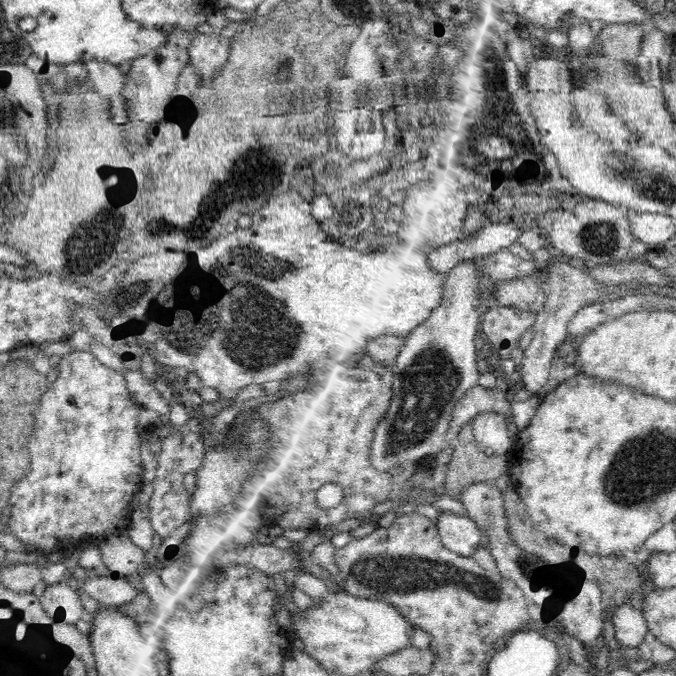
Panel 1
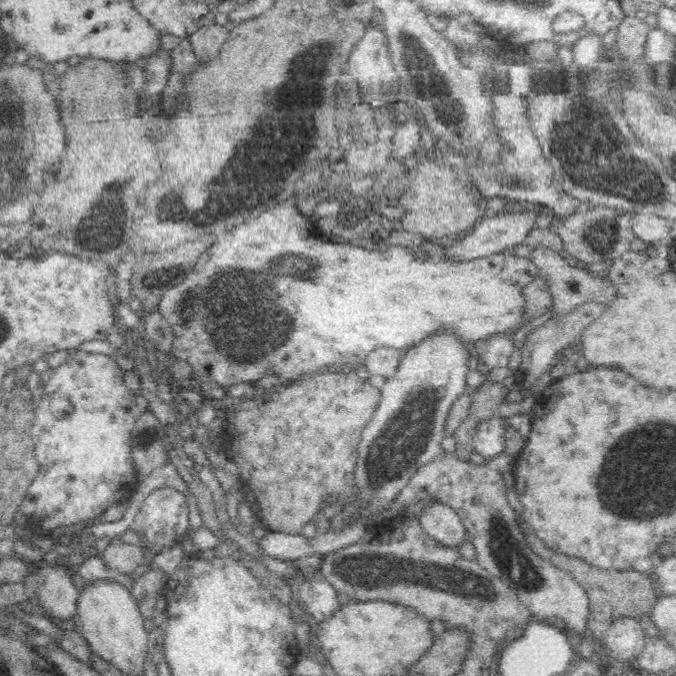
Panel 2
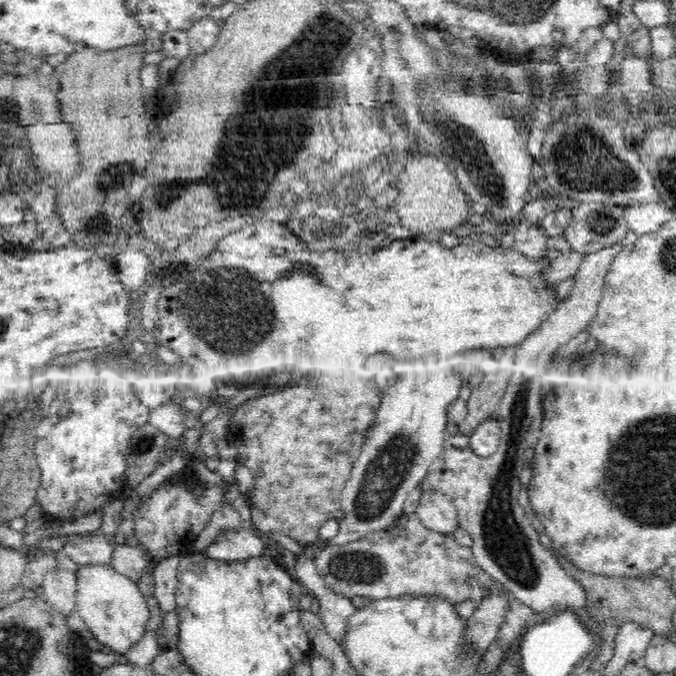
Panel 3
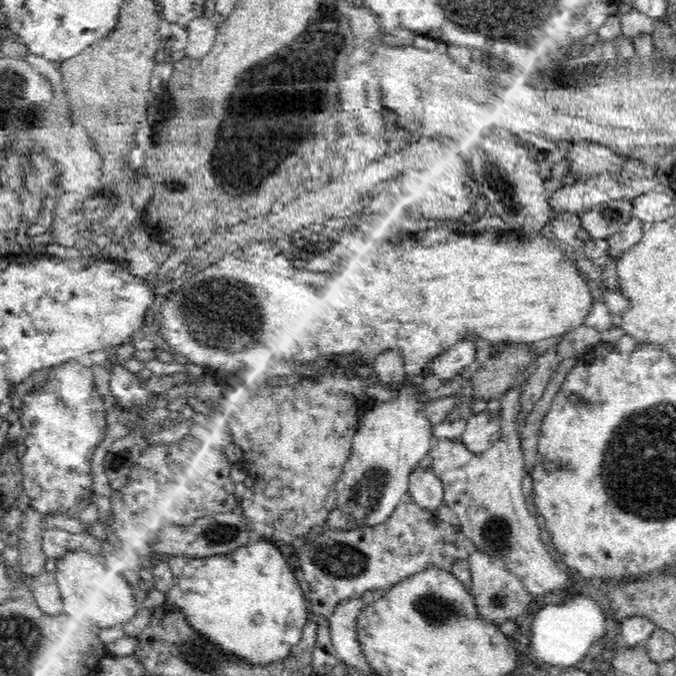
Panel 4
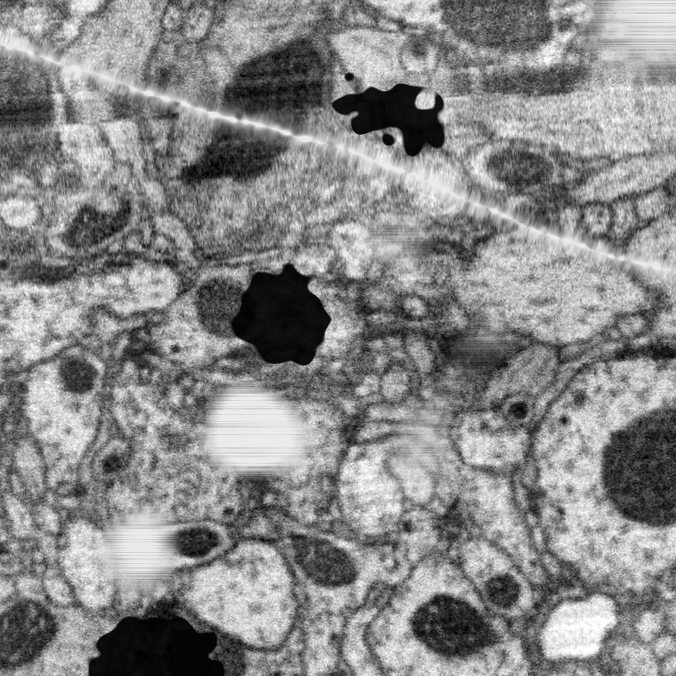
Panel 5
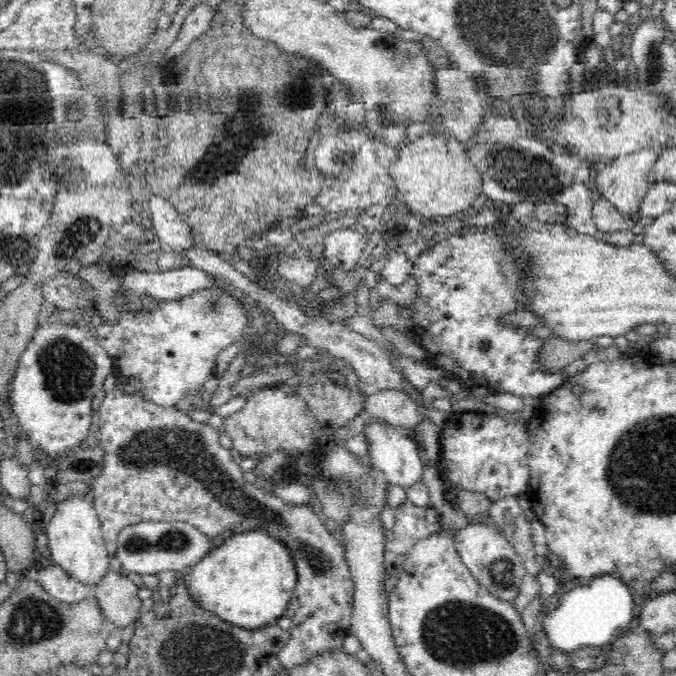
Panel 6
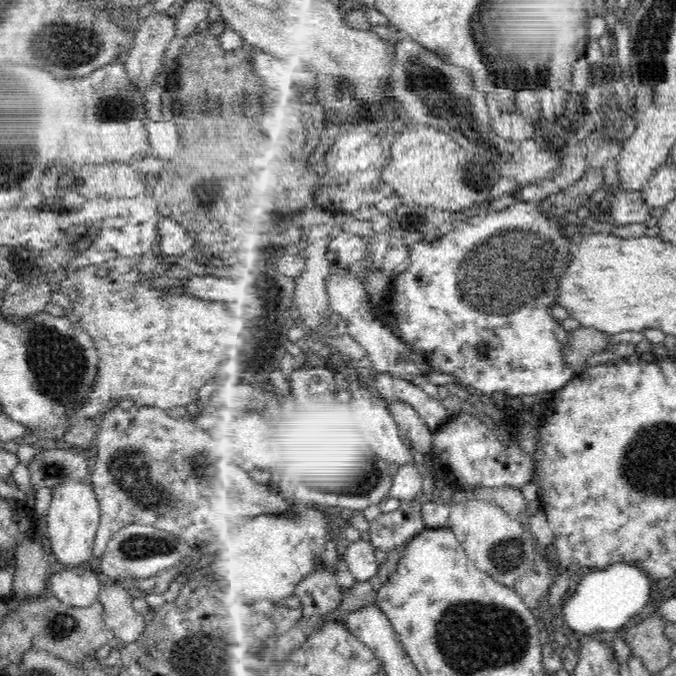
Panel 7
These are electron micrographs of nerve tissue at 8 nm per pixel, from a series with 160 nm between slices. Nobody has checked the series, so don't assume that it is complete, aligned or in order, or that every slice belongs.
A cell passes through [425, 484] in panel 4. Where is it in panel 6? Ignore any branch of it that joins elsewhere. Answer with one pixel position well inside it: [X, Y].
[397, 460]

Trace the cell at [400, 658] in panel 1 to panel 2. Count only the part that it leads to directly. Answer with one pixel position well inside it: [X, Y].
[444, 657]

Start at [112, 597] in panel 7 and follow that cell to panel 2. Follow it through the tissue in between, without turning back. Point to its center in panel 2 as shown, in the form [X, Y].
[121, 557]

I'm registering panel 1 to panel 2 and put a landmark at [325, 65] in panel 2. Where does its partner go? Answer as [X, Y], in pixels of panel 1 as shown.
[323, 69]

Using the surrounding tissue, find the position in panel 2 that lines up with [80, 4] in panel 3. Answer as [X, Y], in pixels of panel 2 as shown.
[87, 4]

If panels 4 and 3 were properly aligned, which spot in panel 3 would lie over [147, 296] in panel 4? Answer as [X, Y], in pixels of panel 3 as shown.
[145, 290]

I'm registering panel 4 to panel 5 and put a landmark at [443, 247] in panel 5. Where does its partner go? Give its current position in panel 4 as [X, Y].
[443, 240]

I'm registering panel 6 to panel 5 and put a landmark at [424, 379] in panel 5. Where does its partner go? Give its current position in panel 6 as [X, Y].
[420, 378]

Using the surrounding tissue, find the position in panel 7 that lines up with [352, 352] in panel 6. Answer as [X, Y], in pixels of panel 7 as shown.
[352, 347]

